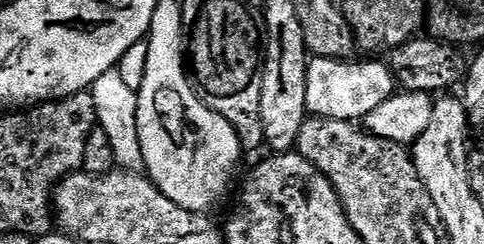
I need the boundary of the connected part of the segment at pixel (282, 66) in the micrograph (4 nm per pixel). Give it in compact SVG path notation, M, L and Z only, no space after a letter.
M286 24L286 36L264 40L264 59L261 61L262 89L260 90L260 118L262 139L271 153L291 151L297 145L300 130L308 119L306 110L306 65L308 53L300 24Z

